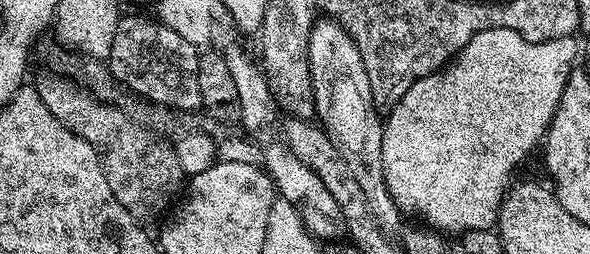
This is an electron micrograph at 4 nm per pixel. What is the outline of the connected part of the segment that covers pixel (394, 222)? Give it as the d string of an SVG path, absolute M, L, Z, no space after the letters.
M318 19L310 29L310 38L306 48L306 62L310 68L310 90L314 96L314 117L320 122L320 127L332 139L332 147L340 151L352 176L355 177L364 200L368 203L368 211L372 211L372 219L380 227L380 231L387 235L401 234L404 228L403 214L396 207L392 195L388 195L388 185L384 183L384 165L382 163L382 126L379 106L374 103L370 73L364 71L364 59L360 59L360 51L356 43L341 24L333 19Z

